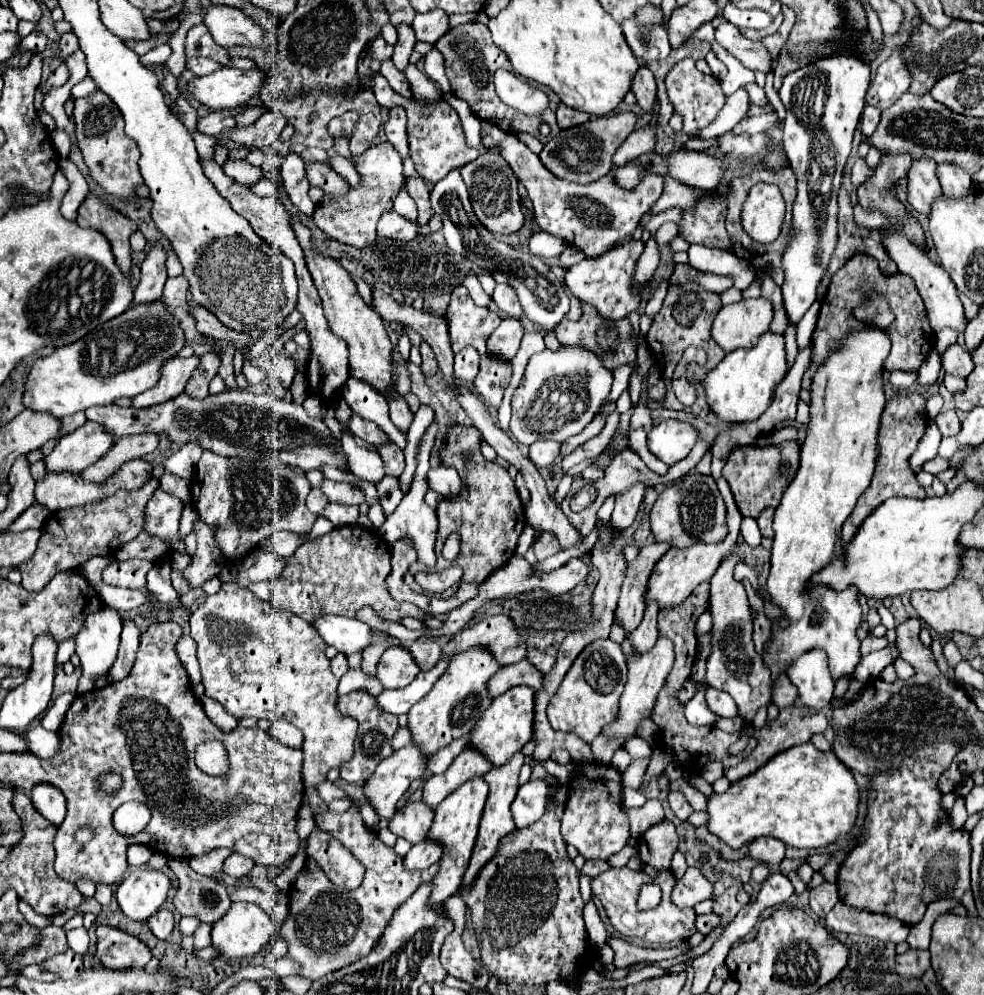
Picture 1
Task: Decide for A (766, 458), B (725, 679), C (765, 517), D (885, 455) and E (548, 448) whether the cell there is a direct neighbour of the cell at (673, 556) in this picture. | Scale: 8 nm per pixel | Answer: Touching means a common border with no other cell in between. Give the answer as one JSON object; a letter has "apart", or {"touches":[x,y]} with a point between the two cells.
{"A":{"touches":[733,496]},"B":{"touches":[720,564]},"C":"apart","D":"apart","E":"apart"}

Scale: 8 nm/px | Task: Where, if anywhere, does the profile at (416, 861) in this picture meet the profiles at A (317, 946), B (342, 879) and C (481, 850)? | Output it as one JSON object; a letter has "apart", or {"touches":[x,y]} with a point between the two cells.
{"A":{"touches":[409,868]},"B":"apart","C":"apart"}

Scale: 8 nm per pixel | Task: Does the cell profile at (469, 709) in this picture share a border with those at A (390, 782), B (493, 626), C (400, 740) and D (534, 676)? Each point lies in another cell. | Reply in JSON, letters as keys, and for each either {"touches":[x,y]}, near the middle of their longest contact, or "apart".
{"A":{"touches":[421,748]},"B":{"touches":[487,648]},"C":{"touches":[411,732]},"D":{"touches":[490,680]}}

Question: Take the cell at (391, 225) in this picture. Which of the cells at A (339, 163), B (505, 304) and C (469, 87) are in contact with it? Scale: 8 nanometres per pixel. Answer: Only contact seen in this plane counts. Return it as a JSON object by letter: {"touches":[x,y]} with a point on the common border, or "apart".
{"A":"apart","B":"apart","C":"apart"}

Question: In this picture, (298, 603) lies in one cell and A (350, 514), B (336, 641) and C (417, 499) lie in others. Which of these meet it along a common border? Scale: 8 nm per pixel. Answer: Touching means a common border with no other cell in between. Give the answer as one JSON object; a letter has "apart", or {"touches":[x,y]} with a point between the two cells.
{"A":{"touches":[345,524]},"B":{"touches":[333,614]},"C":{"touches":[382,536]}}

